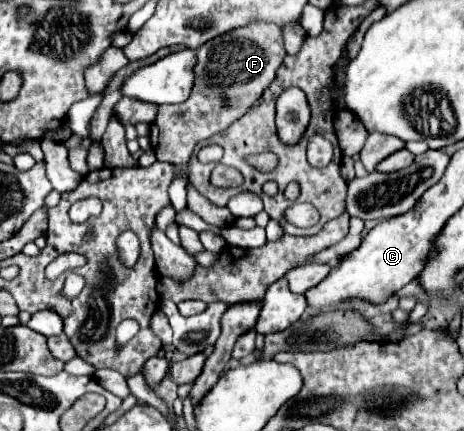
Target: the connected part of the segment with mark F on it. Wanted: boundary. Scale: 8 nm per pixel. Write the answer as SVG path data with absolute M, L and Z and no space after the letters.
M253 22L251 26L245 26L243 30L235 30L231 34L223 34L219 38L213 38L207 42L203 48L197 50L197 78L195 78L195 88L191 92L191 98L183 104L169 104L169 106L159 106L159 114L153 122L153 136L151 144L157 154L157 160L165 160L175 166L175 180L168 189L171 205L176 211L186 207L187 201L187 166L193 154L193 148L197 142L211 138L213 134L219 134L227 130L235 120L239 120L247 110L261 98L263 90L269 88L269 84L275 80L275 72L281 66L285 58L283 50L283 40L279 38L281 30L275 24L263 24L263 22Z

